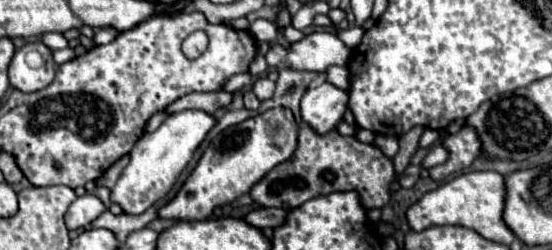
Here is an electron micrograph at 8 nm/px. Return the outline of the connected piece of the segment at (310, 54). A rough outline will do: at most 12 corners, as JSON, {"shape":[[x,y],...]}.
{"shape":[[311,33],[289,49],[271,45],[277,67],[321,73],[345,65],[351,49],[335,33]]}

